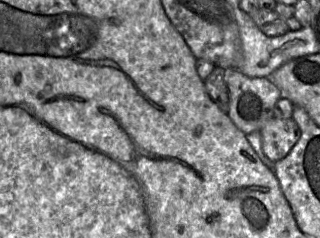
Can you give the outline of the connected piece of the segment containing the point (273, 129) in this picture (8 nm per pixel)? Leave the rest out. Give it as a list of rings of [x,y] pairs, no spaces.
[[[271,118],[259,131],[262,149],[272,162],[283,159],[300,137],[300,129],[292,119]]]

